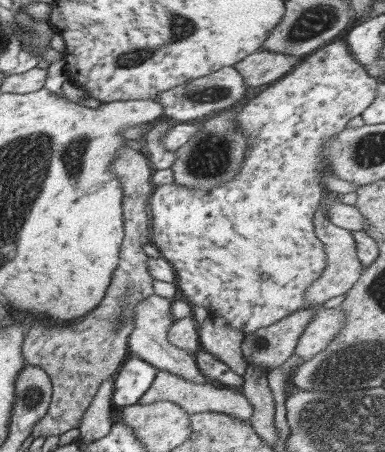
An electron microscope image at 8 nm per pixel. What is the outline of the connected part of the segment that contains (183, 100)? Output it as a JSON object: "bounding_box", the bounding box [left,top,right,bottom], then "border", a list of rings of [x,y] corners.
{"bounding_box":[156,67,256,123],"border":[[[227,67],[211,73],[211,76],[195,78],[194,80],[186,81],[185,84],[172,87],[166,92],[158,93],[156,101],[163,106],[164,116],[176,122],[196,123],[199,120],[213,117],[215,114],[221,113],[240,101],[247,99],[247,97],[251,97],[251,91],[255,92],[256,89],[249,89],[244,84],[241,74],[234,67]]]}

